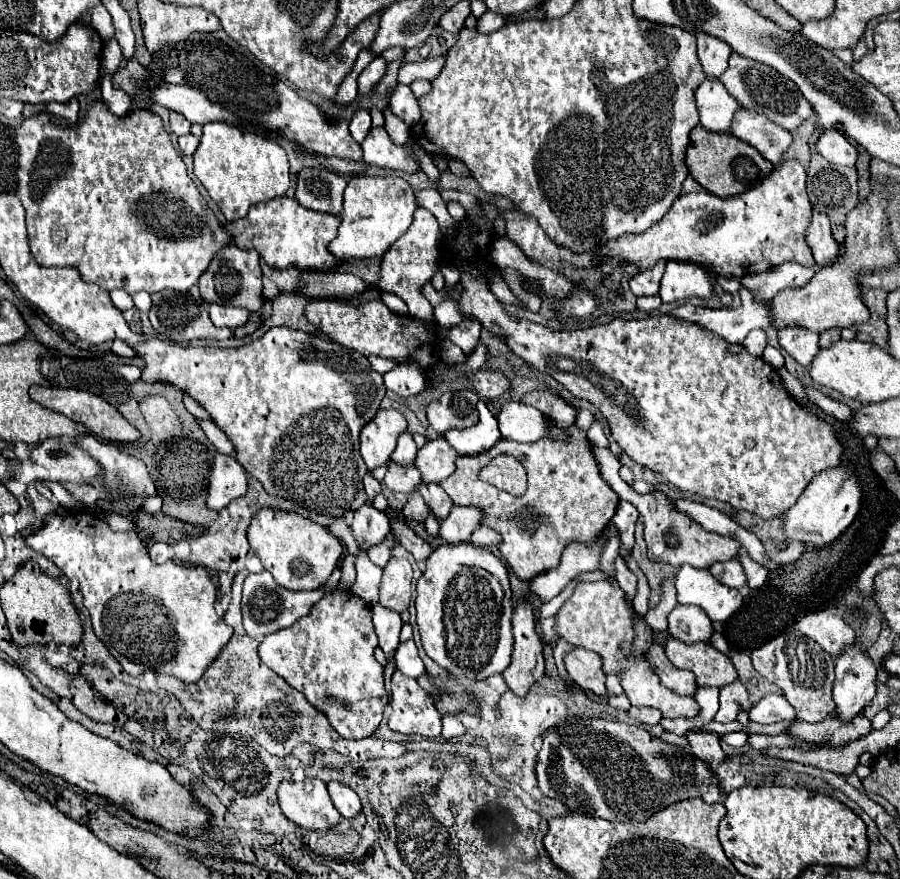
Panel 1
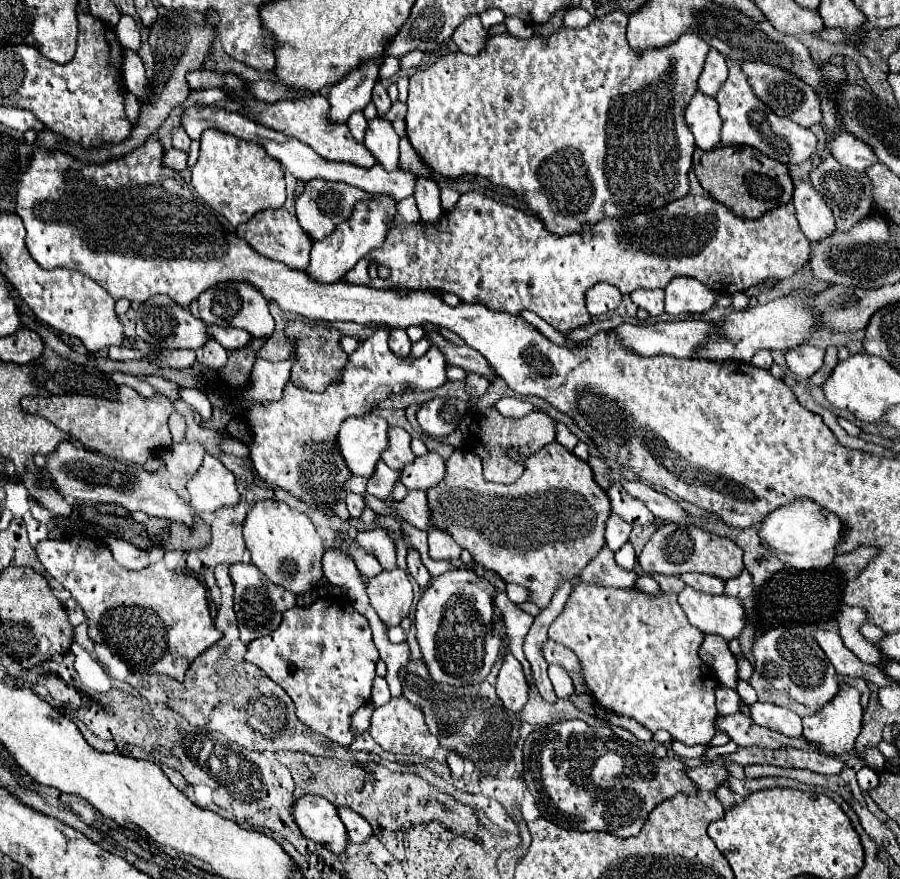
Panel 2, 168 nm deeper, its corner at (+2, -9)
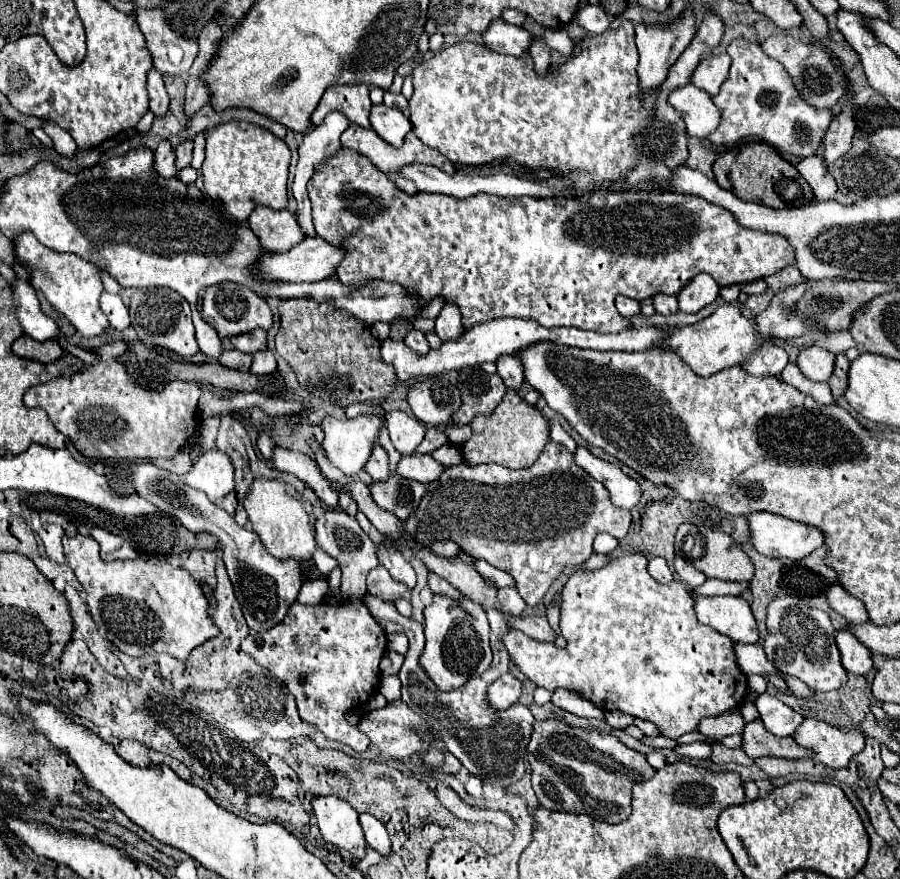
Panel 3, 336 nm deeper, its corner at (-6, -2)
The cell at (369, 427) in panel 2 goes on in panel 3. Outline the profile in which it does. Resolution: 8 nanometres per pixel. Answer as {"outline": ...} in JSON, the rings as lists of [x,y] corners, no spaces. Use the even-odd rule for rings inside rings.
{"outline":[[[358,415],[354,419],[324,417],[320,425],[324,431],[322,447],[344,475],[356,475],[368,461],[382,425],[384,419],[370,415]]]}

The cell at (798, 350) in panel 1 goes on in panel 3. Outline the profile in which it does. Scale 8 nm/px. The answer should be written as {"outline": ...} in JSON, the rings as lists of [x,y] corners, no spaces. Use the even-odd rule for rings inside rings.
{"outline":[[[804,347],[800,349],[796,365],[810,381],[828,381],[834,371],[834,355],[820,347]]]}

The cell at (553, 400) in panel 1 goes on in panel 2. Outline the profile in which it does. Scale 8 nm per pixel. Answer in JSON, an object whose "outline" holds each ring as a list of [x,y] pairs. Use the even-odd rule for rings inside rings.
{"outline":[[[488,408],[480,416],[480,430],[482,436],[478,436],[476,442],[472,442],[472,452],[476,452],[484,460],[484,478],[488,482],[498,482],[498,484],[514,484],[524,472],[522,464],[506,458],[504,454],[506,446],[516,446],[522,454],[534,454],[548,442],[556,440],[556,422],[546,412],[540,410],[532,410],[522,418],[506,418],[496,408]]]}

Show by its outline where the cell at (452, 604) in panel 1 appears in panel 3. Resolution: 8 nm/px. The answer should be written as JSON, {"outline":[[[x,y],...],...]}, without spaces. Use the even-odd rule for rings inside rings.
{"outline":[[[434,595],[432,605],[424,609],[424,635],[426,645],[420,655],[420,665],[432,683],[440,691],[450,691],[462,687],[468,679],[480,677],[492,661],[492,651],[488,643],[488,625],[476,627],[460,611],[460,601],[454,601],[444,595]]]}

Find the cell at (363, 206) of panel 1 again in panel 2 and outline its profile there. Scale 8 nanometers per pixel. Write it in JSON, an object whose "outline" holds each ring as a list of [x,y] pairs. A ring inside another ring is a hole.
{"outline":[[[370,196],[368,200],[356,202],[348,222],[342,222],[340,226],[336,226],[336,230],[324,240],[314,242],[312,254],[310,254],[310,266],[306,270],[308,276],[322,284],[338,282],[348,270],[356,266],[358,260],[366,258],[370,250],[380,248],[380,244],[384,244],[386,232],[392,224],[396,224],[396,220],[398,220],[396,200],[392,200],[390,196]]]}

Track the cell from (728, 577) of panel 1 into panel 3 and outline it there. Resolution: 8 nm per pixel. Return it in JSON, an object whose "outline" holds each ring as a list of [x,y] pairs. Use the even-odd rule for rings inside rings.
{"outline":[[[676,555],[676,559],[674,559],[674,569],[676,569],[676,573],[680,575],[682,583],[686,583],[690,589],[696,589],[698,585],[702,585],[702,583],[706,581],[706,575],[704,575],[702,571],[698,571],[694,565],[690,565],[688,561],[684,561],[684,559],[678,557],[678,555]]]}

